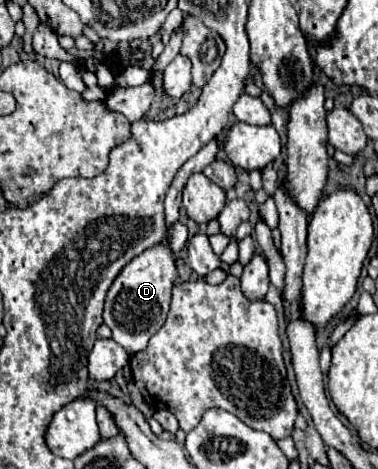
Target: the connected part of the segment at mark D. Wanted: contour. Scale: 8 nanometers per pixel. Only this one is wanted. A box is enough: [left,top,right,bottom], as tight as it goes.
[103,238,179,354]

